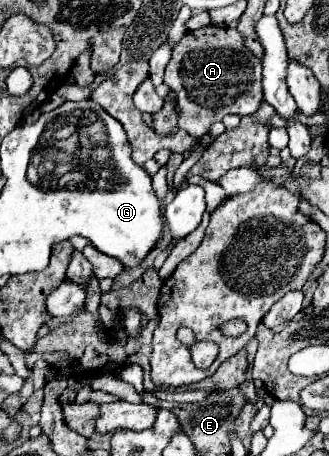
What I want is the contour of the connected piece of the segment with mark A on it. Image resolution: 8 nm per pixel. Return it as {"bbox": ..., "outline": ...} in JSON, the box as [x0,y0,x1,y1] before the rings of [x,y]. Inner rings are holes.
{"bbox":[164,27,262,137],"outline":[[[204,27],[188,31],[166,67],[164,81],[178,95],[178,127],[202,137],[224,115],[250,115],[262,101],[262,65],[246,49],[242,37],[230,27]]]}

